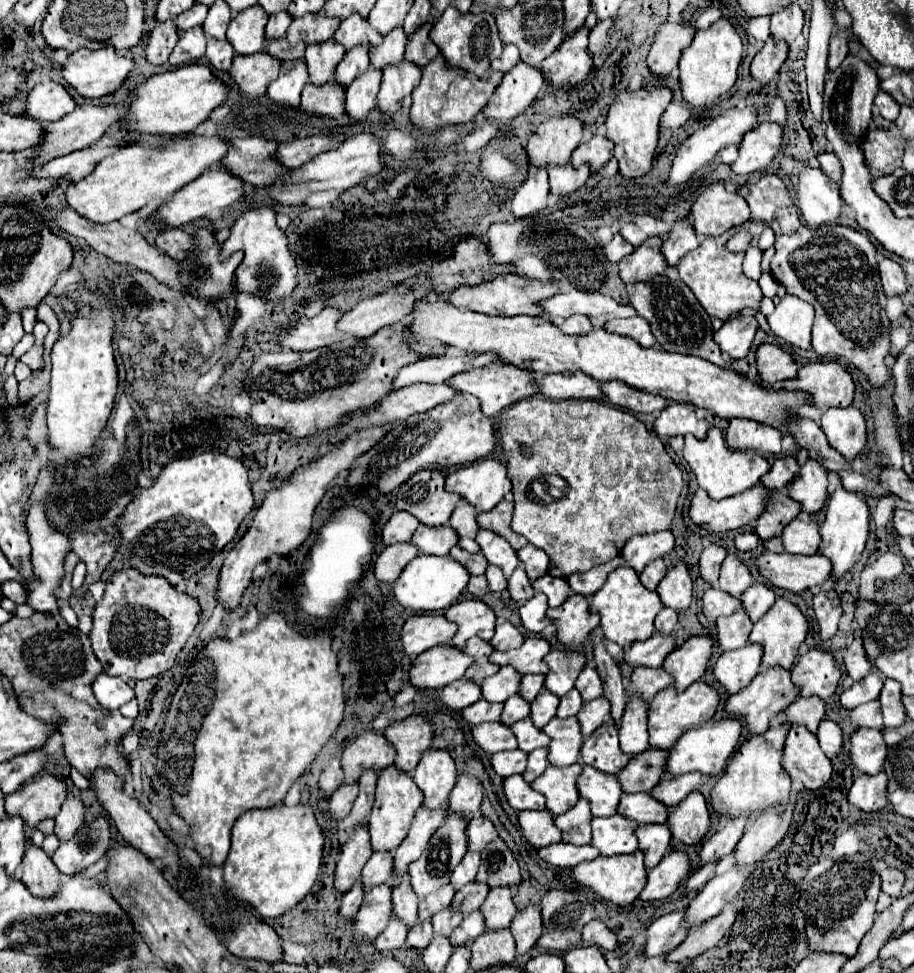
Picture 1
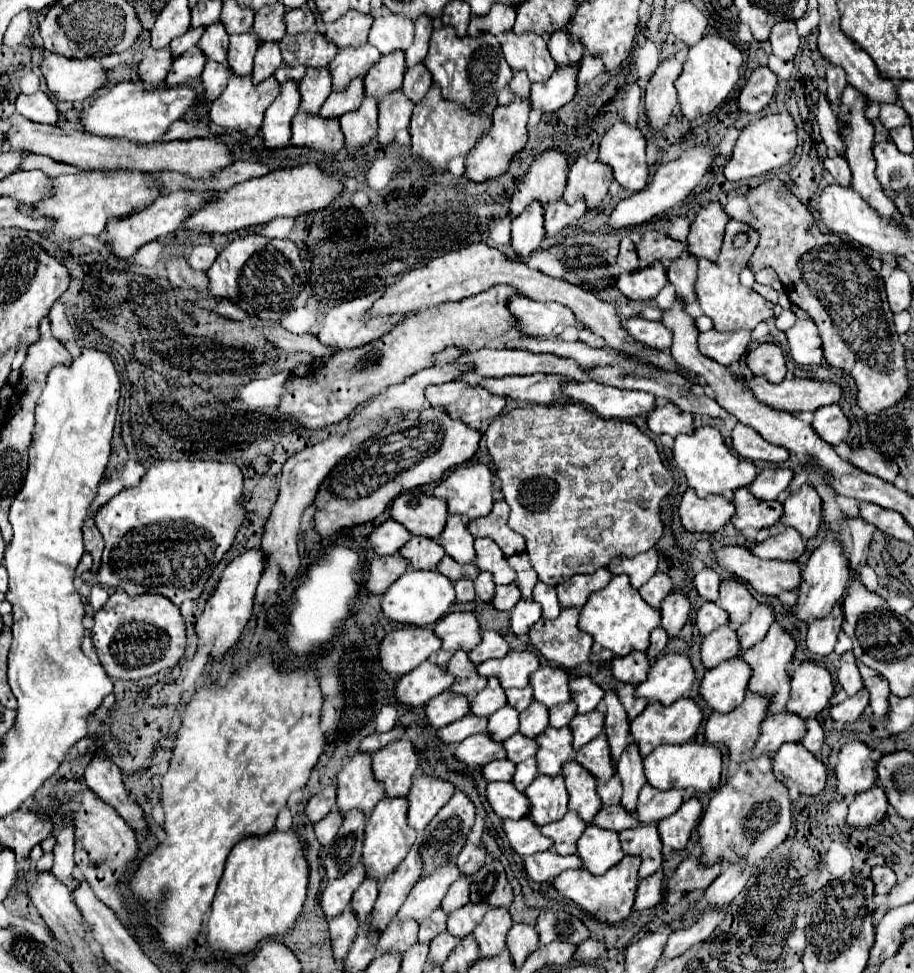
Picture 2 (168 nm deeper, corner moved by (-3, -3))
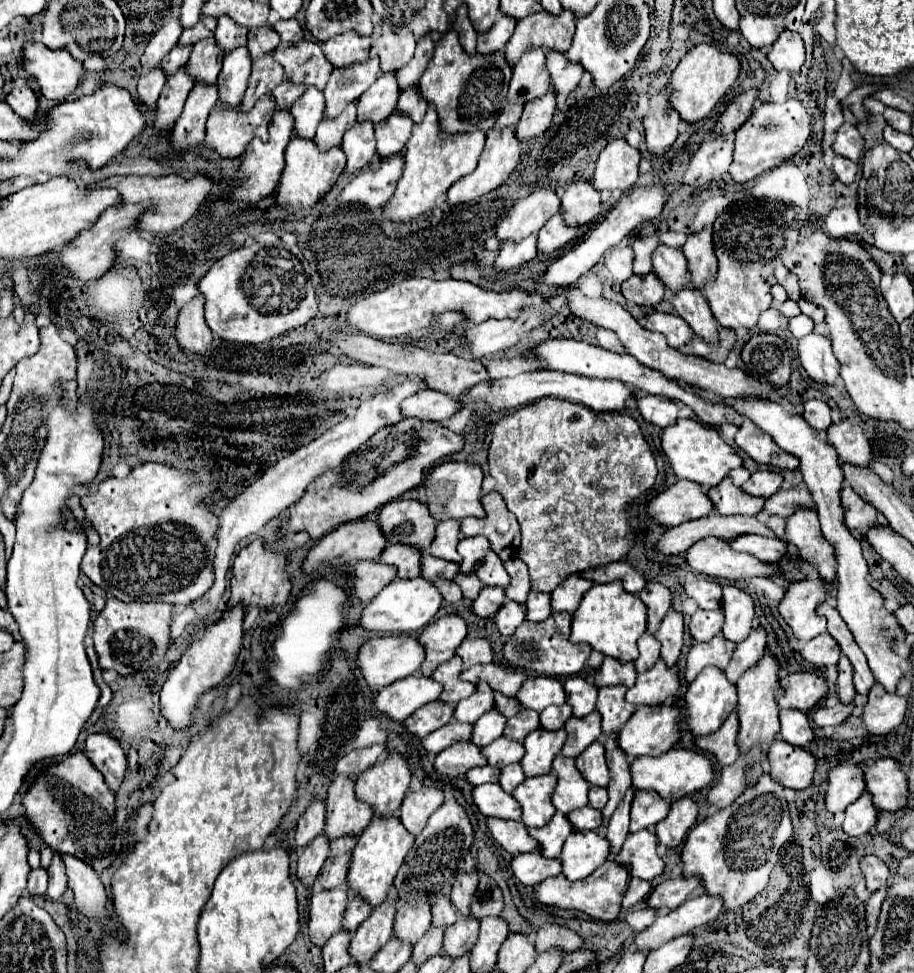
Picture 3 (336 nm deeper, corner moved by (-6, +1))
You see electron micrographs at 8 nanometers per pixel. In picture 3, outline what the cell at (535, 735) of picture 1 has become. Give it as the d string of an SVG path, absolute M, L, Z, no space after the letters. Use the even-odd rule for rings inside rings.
M496 738L492 744L482 748L482 756L486 756L490 766L508 766L512 762L520 762L524 754L524 746L520 742L508 740L508 738Z

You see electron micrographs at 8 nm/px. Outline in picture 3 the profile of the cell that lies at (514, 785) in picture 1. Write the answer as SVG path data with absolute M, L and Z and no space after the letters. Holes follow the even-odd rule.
M482 784L472 790L472 800L476 808L488 818L504 818L504 820L520 820L518 802L512 794L506 794L498 784Z

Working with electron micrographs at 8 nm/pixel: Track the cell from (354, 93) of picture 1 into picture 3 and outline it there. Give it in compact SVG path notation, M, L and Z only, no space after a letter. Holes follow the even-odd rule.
M372 122L354 124L342 142L342 150L346 154L346 172L354 174L368 166L376 154L376 140L374 140L374 126Z

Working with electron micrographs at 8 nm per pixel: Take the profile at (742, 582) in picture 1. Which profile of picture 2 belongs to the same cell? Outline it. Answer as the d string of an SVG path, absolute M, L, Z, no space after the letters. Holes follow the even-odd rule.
M727 578L721 582L717 604L729 612L731 626L735 628L747 620L751 608L755 606L755 598L749 592L749 586L745 582L739 582L735 578Z

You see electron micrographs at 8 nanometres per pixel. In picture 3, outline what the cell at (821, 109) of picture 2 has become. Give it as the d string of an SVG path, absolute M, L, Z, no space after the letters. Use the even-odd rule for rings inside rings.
M844 122L836 132L834 152L844 156L844 158L850 158L850 160L858 162L858 158L862 154L862 148L864 148L864 138L856 130L856 126L852 126L852 122Z

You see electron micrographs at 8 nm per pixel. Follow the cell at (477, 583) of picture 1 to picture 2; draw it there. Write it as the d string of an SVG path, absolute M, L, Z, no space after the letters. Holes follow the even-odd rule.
M457 580L455 582L455 592L457 592L457 602L475 600L475 586L473 586L471 580Z

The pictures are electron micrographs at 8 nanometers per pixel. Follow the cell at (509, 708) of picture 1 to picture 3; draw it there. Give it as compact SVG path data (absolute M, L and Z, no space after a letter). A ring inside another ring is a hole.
M490 710L482 718L478 718L478 722L474 724L474 734L472 734L470 742L474 742L478 748L484 748L492 740L502 736L504 726L506 726L506 718L502 714L498 714L496 710Z

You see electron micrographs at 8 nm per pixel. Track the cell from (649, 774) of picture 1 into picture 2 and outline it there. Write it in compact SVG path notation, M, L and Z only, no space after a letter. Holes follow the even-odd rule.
M613 776L609 782L601 782L599 784L599 796L601 796L605 806L619 804L621 798L623 798L621 790L623 790L623 786L621 786L621 778L619 776Z

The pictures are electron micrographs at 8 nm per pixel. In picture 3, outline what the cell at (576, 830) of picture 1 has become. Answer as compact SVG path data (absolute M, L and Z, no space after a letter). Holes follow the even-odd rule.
M554 814L542 828L528 828L528 834L538 840L540 854L544 858L558 858L564 840L572 834L572 824L564 814Z

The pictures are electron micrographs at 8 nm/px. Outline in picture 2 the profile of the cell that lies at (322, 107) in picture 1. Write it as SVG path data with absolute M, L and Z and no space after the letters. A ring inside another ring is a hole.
M303 110L293 116L293 146L311 146L325 154L333 154L343 148L343 140L339 118L321 118L319 114L311 116L303 114Z

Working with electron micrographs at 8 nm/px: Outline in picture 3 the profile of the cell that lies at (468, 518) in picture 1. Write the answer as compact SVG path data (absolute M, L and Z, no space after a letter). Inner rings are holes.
M444 520L436 524L434 542L430 546L430 554L448 562L460 562L460 554L456 552L456 544L460 540L460 526L456 520Z

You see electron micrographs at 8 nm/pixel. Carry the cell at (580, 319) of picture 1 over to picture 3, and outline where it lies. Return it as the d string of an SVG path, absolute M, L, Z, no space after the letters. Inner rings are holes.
M600 328L600 330L598 330L598 334L596 334L596 338L598 338L598 344L600 344L602 348L610 350L610 352L616 352L616 354L626 352L626 350L622 350L622 342L618 340L618 336L616 336L612 330Z

